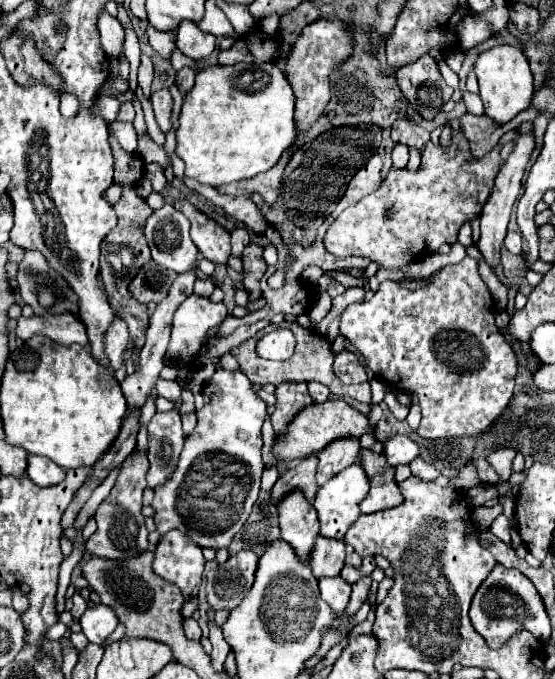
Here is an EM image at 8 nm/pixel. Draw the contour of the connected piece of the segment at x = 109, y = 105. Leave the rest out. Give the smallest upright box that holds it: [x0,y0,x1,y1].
[90,96,120,122]

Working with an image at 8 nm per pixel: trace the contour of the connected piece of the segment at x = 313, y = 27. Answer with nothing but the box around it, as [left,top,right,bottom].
[286,18,352,138]

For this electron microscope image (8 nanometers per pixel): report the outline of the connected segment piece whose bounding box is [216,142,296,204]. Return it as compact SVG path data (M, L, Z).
M296 142L284 150L282 158L278 160L276 166L272 166L268 172L262 172L250 180L242 180L238 184L228 184L228 186L218 186L216 190L220 194L230 194L230 196L246 196L252 198L254 194L260 194L262 200L266 204L274 204L274 200L278 198L278 190L280 190L280 180L282 180L282 172L290 162L290 156L296 150Z

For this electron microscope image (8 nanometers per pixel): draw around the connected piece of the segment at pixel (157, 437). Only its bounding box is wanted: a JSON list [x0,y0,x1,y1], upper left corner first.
[148,410,184,488]

